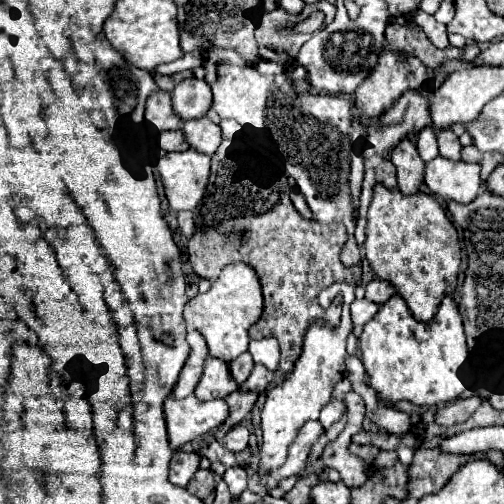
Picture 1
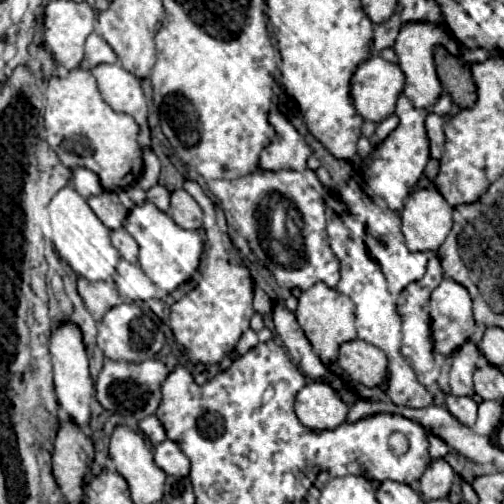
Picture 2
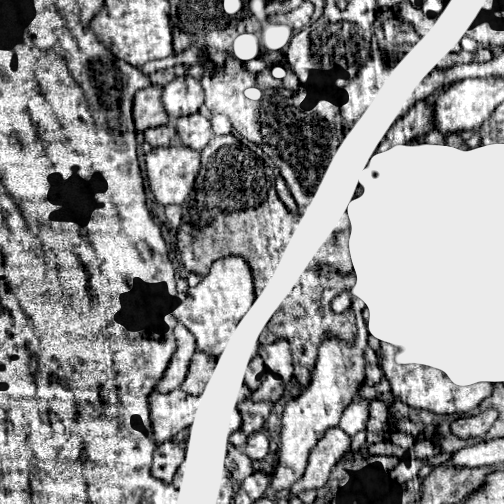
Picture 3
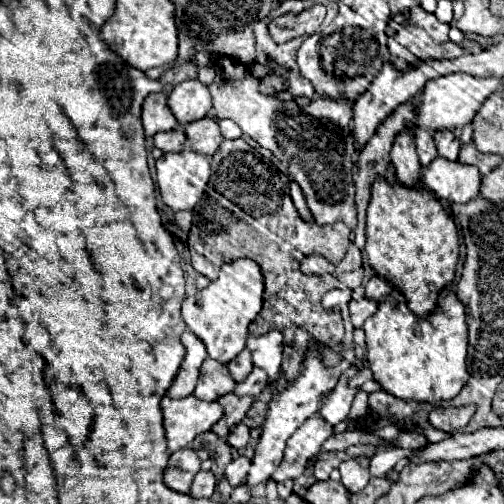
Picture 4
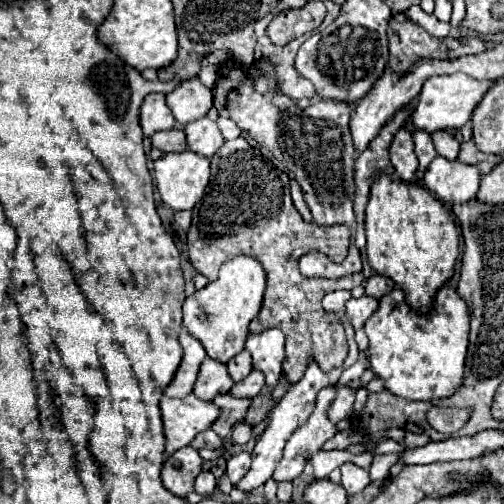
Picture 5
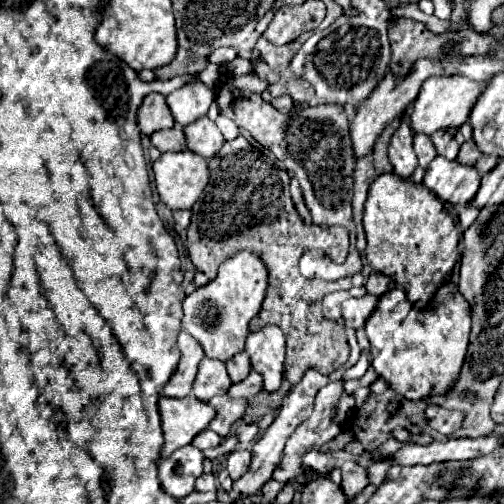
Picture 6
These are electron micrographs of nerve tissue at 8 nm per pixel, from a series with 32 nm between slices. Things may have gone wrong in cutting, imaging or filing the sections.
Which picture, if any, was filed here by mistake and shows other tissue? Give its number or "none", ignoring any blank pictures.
2

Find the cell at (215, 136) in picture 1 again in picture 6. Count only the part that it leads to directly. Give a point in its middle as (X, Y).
(204, 139)

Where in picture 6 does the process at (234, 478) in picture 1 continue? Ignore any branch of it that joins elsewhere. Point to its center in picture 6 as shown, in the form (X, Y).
(239, 461)

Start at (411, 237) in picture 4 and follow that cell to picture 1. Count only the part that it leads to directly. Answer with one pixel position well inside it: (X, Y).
(411, 242)

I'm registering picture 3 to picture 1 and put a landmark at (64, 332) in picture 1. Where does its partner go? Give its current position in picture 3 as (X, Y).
(50, 325)

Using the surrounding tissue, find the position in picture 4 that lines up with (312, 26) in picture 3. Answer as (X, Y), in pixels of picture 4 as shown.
(323, 32)

